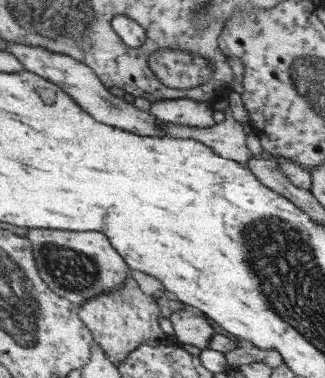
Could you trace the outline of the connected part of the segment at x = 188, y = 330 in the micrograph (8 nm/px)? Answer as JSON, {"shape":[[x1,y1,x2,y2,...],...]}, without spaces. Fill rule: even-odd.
{"shape":[[183,308,173,312,170,321,174,327,174,335,181,344,194,345,201,351,209,348,211,337,216,334,214,327,208,323,204,314,194,315]]}

